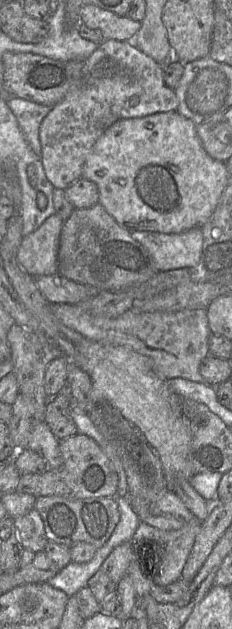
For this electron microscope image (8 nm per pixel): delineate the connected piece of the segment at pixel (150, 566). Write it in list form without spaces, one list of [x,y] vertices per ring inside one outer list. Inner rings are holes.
[[[195,518],[178,530],[166,531],[141,521],[131,542],[134,546],[135,558],[139,560],[142,545],[145,543],[149,545],[148,562],[147,565],[145,567],[142,566],[142,568],[145,574],[149,576],[155,584],[165,586],[181,578],[182,570],[192,550],[201,522],[202,521]]]

